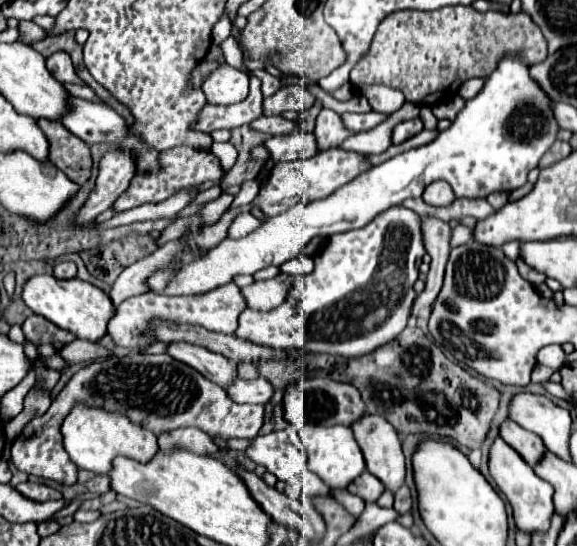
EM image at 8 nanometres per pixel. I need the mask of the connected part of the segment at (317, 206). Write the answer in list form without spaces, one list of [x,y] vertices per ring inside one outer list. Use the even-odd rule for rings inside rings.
[[[506,53],[496,71],[486,79],[482,91],[466,101],[466,105],[460,109],[460,113],[456,115],[456,119],[452,121],[452,125],[446,131],[440,131],[438,137],[418,149],[410,149],[404,151],[376,167],[370,167],[368,171],[364,171],[362,175],[358,175],[356,179],[352,179],[350,183],[346,183],[344,187],[340,187],[338,191],[334,191],[332,195],[306,203],[306,205],[294,205],[288,211],[284,211],[282,215],[270,217],[266,221],[266,227],[260,227],[260,233],[250,233],[250,239],[230,240],[224,239],[214,249],[208,251],[208,255],[204,255],[202,259],[184,265],[174,279],[168,283],[168,287],[162,291],[164,295],[194,295],[194,293],[206,293],[218,285],[226,285],[232,281],[234,275],[238,273],[248,273],[254,275],[258,269],[276,265],[280,267],[282,263],[290,261],[292,257],[296,257],[314,237],[330,237],[334,233],[344,233],[350,229],[358,229],[368,225],[378,213],[386,211],[392,205],[400,205],[404,199],[408,197],[420,197],[424,187],[430,185],[436,179],[444,179],[452,185],[456,197],[488,197],[494,191],[514,191],[518,187],[522,187],[528,179],[528,173],[538,167],[542,155],[554,145],[556,135],[558,135],[558,121],[554,117],[554,101],[546,95],[546,91],[542,91],[542,87],[538,87],[538,83],[534,83],[534,79],[530,79],[530,71],[528,65],[522,61],[520,53]]]

